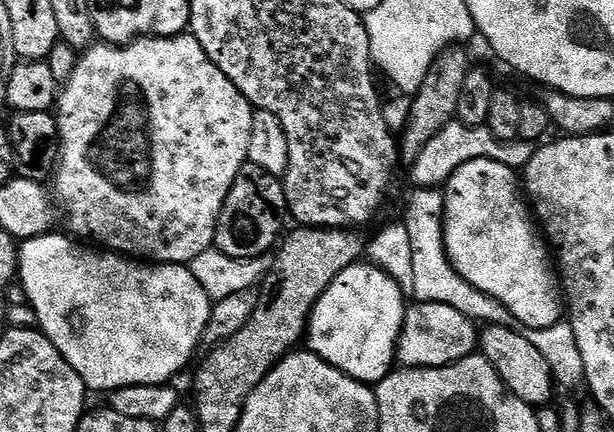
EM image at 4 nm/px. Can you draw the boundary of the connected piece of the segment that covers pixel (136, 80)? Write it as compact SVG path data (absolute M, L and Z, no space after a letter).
M181 34L179 36L146 36L138 40L133 40L130 44L117 46L100 42L95 46L89 47L87 51L79 57L77 68L74 70L73 76L69 78L68 81L64 82L59 89L58 103L54 108L56 125L60 131L58 167L54 173L54 181L56 180L56 192L54 188L54 196L58 201L59 207L62 209L63 219L64 216L68 219L69 229L67 228L67 231L71 233L75 239L81 242L91 242L93 245L99 246L101 249L110 252L119 252L129 258L135 258L141 262L151 262L154 264L183 264L185 266L191 265L192 260L198 258L198 254L209 251L209 249L213 247L216 238L216 223L220 217L222 206L226 202L226 198L230 194L230 190L234 186L238 174L244 169L245 164L249 163L248 151L250 150L253 111L252 103L245 98L242 94L242 90L238 90L238 86L234 86L234 82L230 82L230 78L226 78L226 74L222 74L222 70L218 70L218 66L214 66L214 62L210 62L206 50L202 50L202 46L191 34Z

